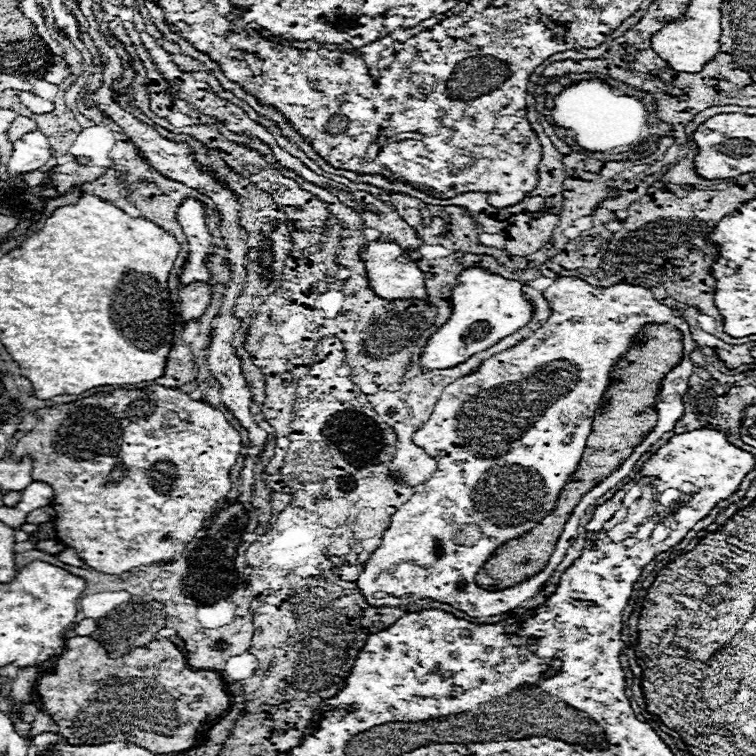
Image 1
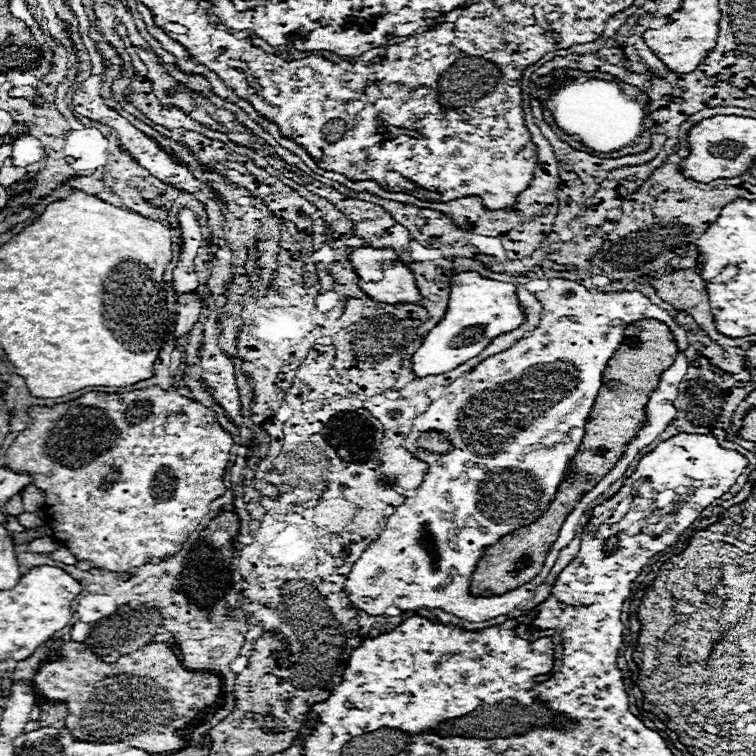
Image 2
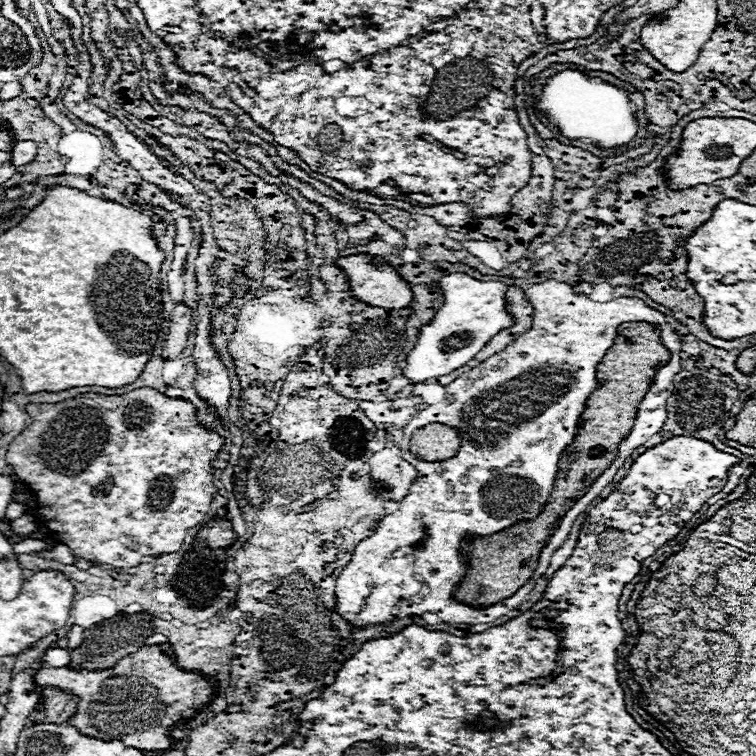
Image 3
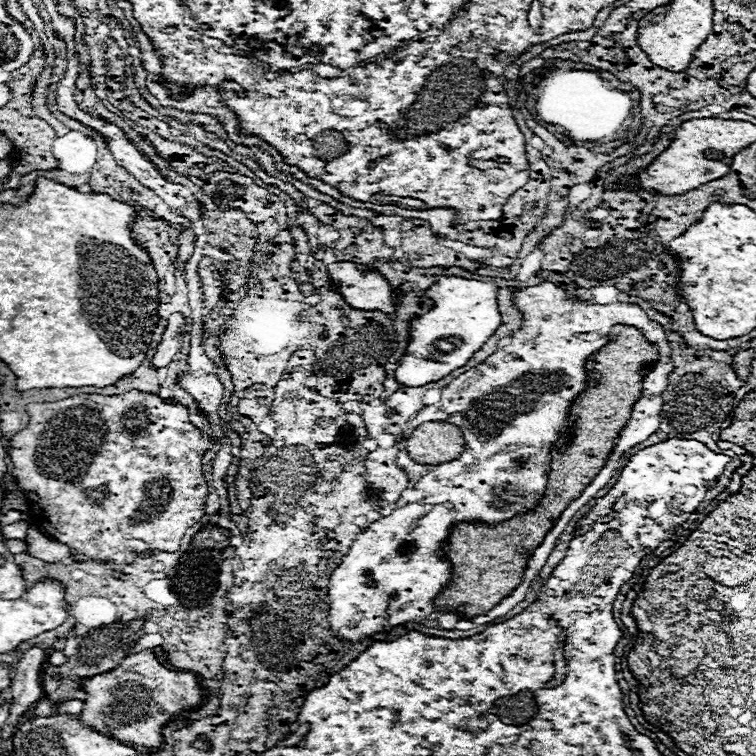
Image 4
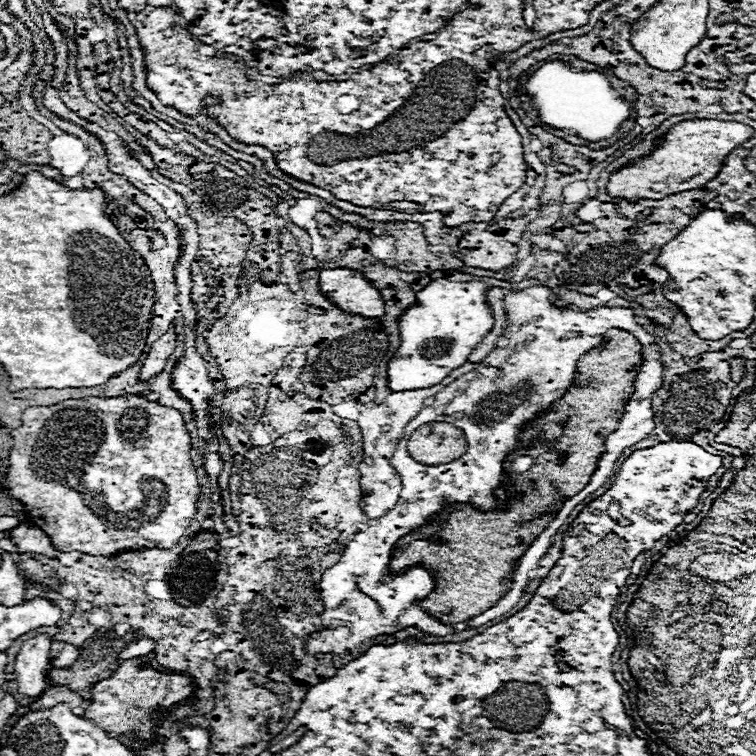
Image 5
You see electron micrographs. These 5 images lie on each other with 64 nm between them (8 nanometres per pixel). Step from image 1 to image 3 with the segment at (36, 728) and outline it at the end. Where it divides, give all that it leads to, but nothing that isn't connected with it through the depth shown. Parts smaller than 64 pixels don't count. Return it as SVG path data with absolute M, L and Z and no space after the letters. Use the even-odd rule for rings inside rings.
M44 688L42 696L44 696L42 706L44 706L44 712L46 712L42 722L62 724L62 722L68 722L70 716L76 712L76 698L66 696L60 690Z

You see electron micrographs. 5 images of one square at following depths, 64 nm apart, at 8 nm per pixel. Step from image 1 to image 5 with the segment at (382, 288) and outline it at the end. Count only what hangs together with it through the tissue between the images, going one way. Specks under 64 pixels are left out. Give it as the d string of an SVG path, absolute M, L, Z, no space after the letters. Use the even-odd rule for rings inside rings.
M334 268L320 272L322 292L338 304L340 310L350 314L362 314L364 318L384 316L382 294L362 272L350 268Z

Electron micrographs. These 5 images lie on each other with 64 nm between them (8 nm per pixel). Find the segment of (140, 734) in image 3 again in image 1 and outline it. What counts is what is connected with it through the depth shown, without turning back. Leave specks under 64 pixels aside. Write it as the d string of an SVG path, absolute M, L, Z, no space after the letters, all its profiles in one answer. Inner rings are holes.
M74 636L68 640L68 652L56 662L54 670L38 678L38 694L42 696L44 710L58 722L58 734L70 744L106 744L106 742L132 742L154 754L184 752L198 744L206 726L222 718L232 702L224 690L224 680L214 670L194 670L188 666L186 656L168 638L154 640L146 646L132 650L122 658L108 658L108 652L92 636Z

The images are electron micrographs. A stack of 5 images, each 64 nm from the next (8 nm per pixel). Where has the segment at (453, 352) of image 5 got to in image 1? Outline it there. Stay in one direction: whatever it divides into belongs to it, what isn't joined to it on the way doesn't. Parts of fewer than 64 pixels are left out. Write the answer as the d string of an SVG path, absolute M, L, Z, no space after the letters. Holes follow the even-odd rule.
M482 268L464 270L458 276L458 286L452 292L454 310L450 320L438 332L434 332L434 336L424 346L420 360L424 370L456 366L468 360L470 356L488 350L506 334L514 334L514 330L526 326L526 322L530 322L534 314L534 304L524 298L522 288L524 288L522 282L490 274Z

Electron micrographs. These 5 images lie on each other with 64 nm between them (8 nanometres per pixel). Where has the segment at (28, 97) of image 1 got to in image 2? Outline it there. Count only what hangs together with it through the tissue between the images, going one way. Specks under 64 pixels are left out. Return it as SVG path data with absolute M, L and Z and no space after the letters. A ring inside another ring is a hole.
M14 86L14 88L10 88L8 94L14 96L14 98L26 98L28 102L36 102L36 104L42 104L44 102L44 98L38 96L30 86Z

